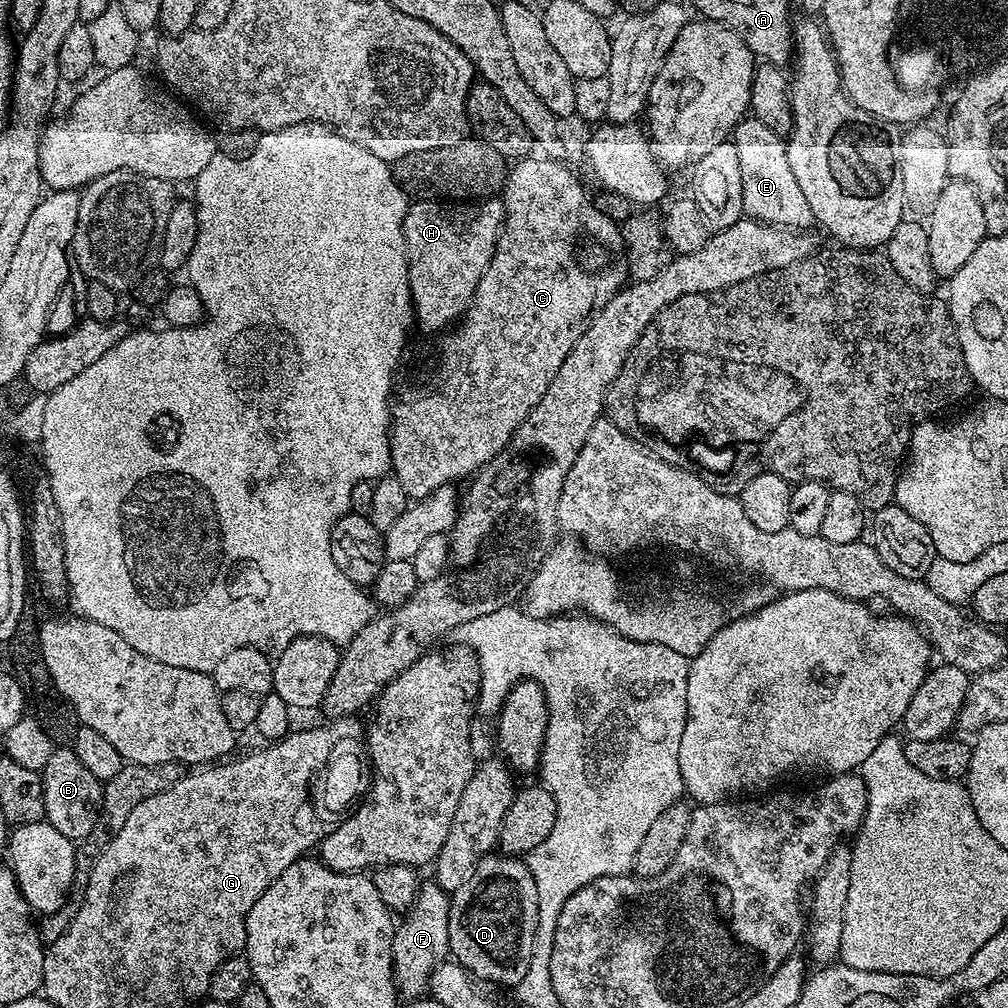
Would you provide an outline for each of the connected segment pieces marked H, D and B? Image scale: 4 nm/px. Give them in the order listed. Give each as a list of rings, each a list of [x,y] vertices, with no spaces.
[[[420,204],[408,216],[406,233],[406,256],[408,259],[408,281],[412,295],[412,311],[417,325],[439,333],[460,319],[472,301],[474,290],[490,266],[490,258],[500,237],[496,230],[500,218],[499,204],[484,204],[477,208],[438,208],[432,204]]]
[[[489,854],[484,856],[477,864],[477,868],[470,875],[470,880],[460,889],[451,893],[450,918],[448,919],[448,950],[454,957],[455,963],[461,964],[468,972],[472,973],[477,981],[485,982],[489,980],[492,984],[508,984],[514,986],[522,982],[522,977],[526,975],[526,969],[530,967],[530,958],[534,954],[534,938],[540,925],[540,911],[538,910],[538,886],[534,886],[534,878],[530,874],[527,863],[523,859],[507,854]]]
[[[70,746],[53,747],[41,772],[43,778],[43,804],[46,821],[74,842],[84,840],[100,816],[103,783],[94,778]]]

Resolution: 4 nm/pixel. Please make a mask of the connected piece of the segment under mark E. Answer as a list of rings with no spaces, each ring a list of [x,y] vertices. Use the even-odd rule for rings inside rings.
[[[745,118],[736,125],[736,129],[732,131],[730,143],[734,146],[734,150],[738,152],[738,170],[742,172],[742,206],[744,207],[744,216],[761,220],[767,224],[778,224],[781,228],[794,228],[797,230],[808,230],[813,227],[814,221],[810,205],[806,203],[806,198],[802,194],[802,190],[798,186],[797,180],[794,178],[794,170],[790,170],[790,158],[788,157],[788,146],[785,137],[774,134],[774,130],[770,130],[770,126],[766,126],[762,122],[758,122],[754,118]]]

